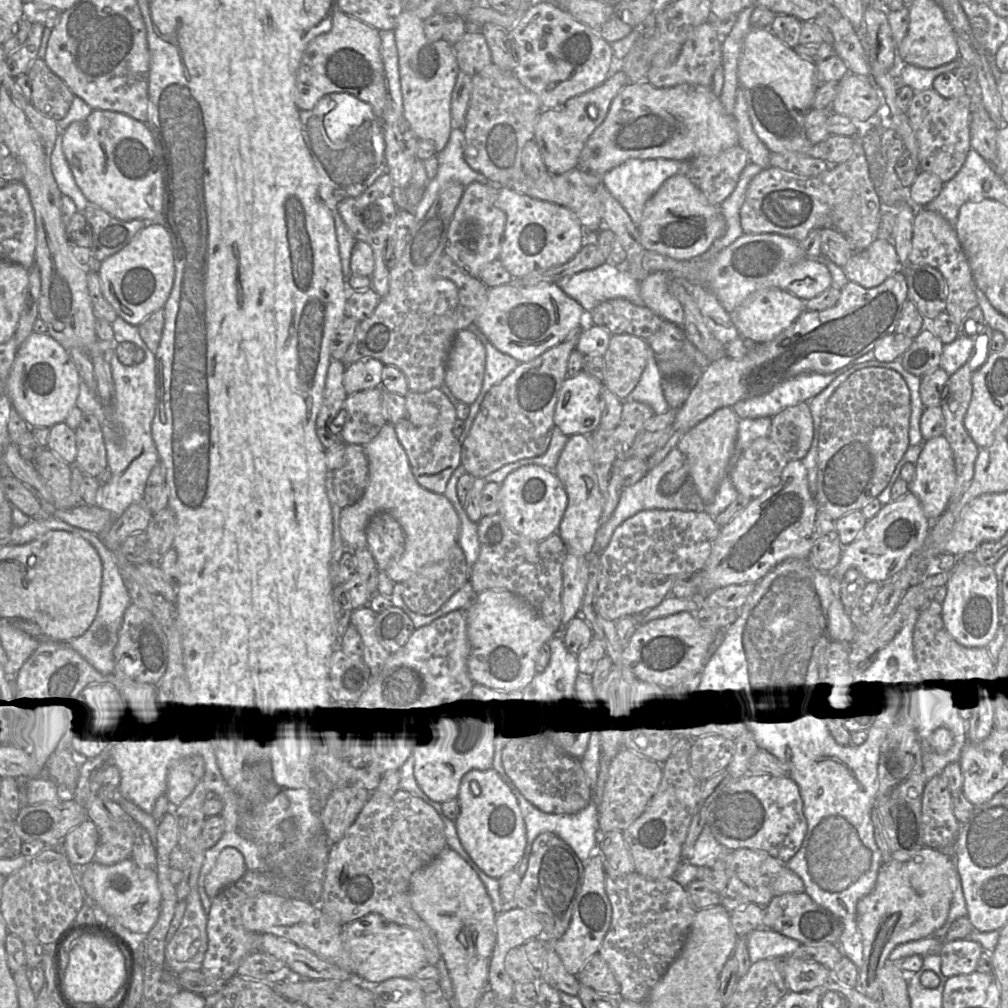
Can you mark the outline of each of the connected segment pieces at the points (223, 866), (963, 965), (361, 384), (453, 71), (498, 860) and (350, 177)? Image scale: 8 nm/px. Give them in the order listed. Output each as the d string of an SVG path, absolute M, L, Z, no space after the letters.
M227 847L220 853L212 870L203 879L203 887L210 898L216 897L224 888L239 881L247 872L241 852Z
M972 940L945 942L938 953L942 975L949 978L977 971L977 963L983 952L982 946Z
M361 359L346 366L343 384L346 393L352 394L381 386L384 364L377 359Z
M407 11L397 17L394 28L402 94L403 115L419 140L430 140L437 152L447 144L452 127L451 96L460 72L453 47L445 40L430 41L423 30L423 20Z
M494 768L469 770L461 780L456 798L460 811L454 820L455 828L459 841L471 860L485 874L496 879L514 869L525 853L527 846L526 828L517 799L499 773Z
M332 93L322 97L311 110L300 110L299 119L304 142L318 174L318 196L330 210L334 219L342 272L347 281L353 275L350 261L357 240L339 215L338 205L347 198L359 196L379 176L387 173L381 122L378 121L373 108L368 103L348 93Z

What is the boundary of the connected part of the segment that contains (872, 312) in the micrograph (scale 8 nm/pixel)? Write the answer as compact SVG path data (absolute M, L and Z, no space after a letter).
M901 271L890 275L879 286L866 289L854 282L848 282L840 289L838 301L822 311L804 310L797 319L774 339L755 343L741 359L733 359L725 355L710 362L691 387L689 396L677 410L670 438L660 449L647 458L649 470L659 464L670 450L675 448L681 437L692 427L723 407L732 407L738 401L761 396L771 391L779 383L803 373L831 374L846 366L862 355L873 351L875 346L886 336L896 331L903 306L907 300L907 282Z

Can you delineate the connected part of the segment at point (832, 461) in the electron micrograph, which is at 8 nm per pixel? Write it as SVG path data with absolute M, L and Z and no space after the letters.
M857 369L835 390L827 401L818 430L818 512L836 521L877 498L910 446L910 415L910 390L894 370Z

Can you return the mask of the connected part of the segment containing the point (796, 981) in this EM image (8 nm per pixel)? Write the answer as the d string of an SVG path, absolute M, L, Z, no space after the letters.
M792 955L782 959L782 974L789 991L808 992L831 979L831 971L820 963Z

